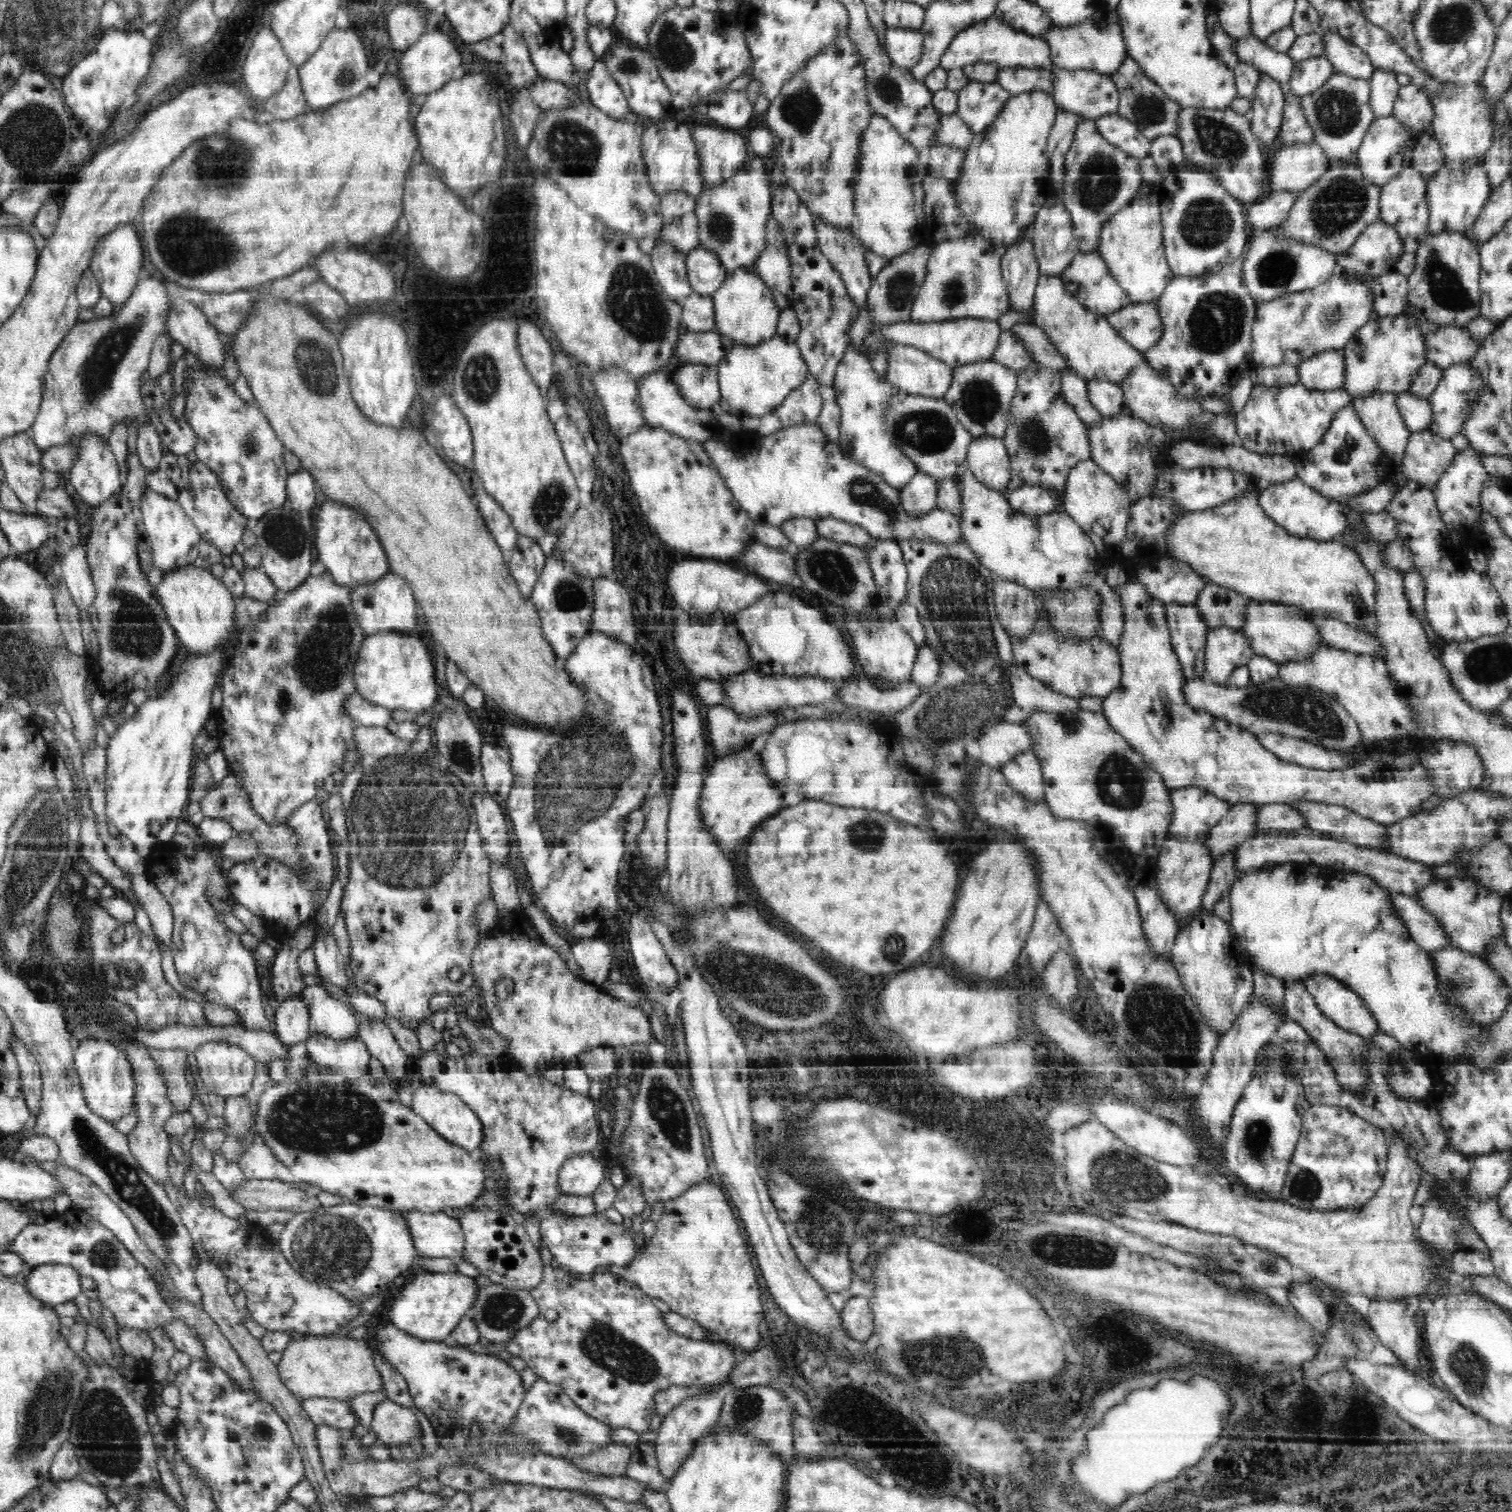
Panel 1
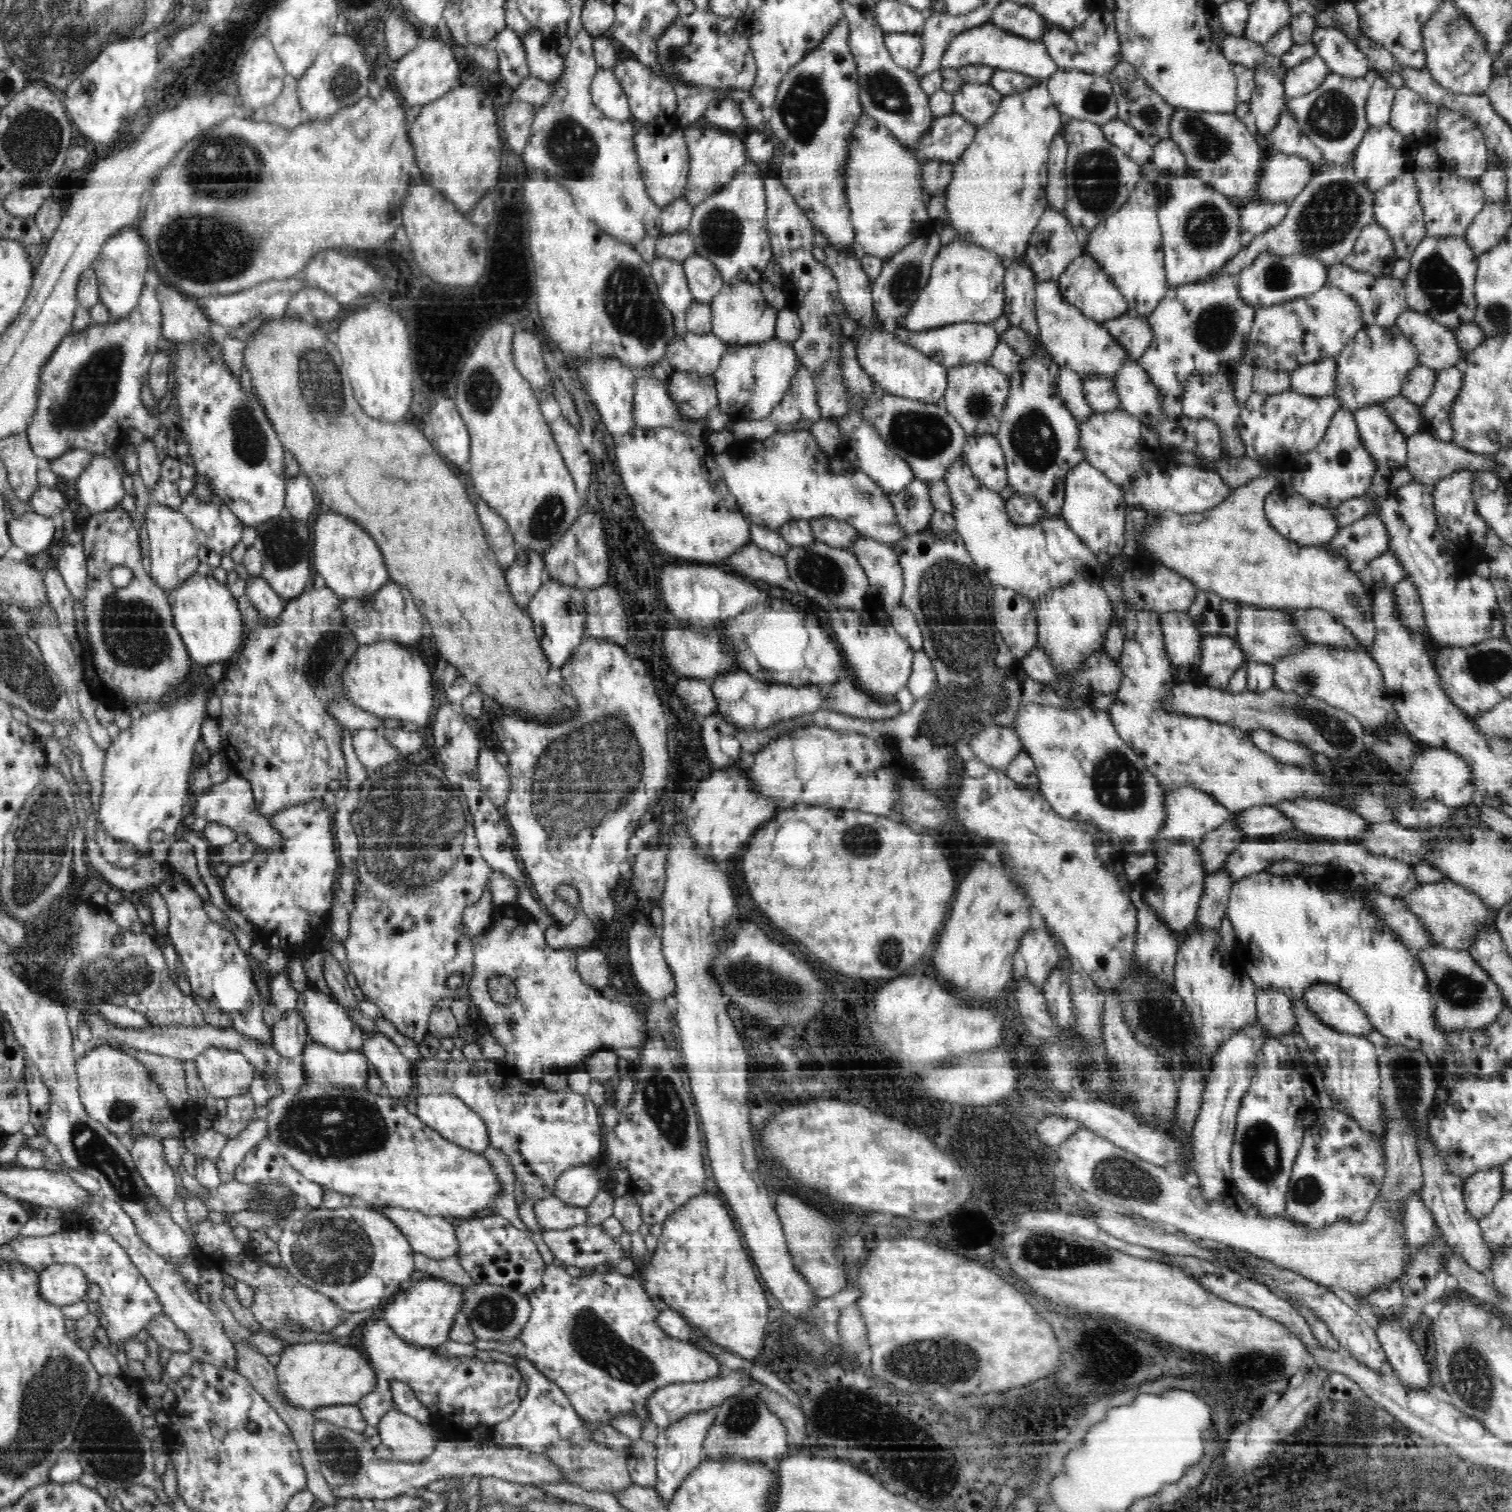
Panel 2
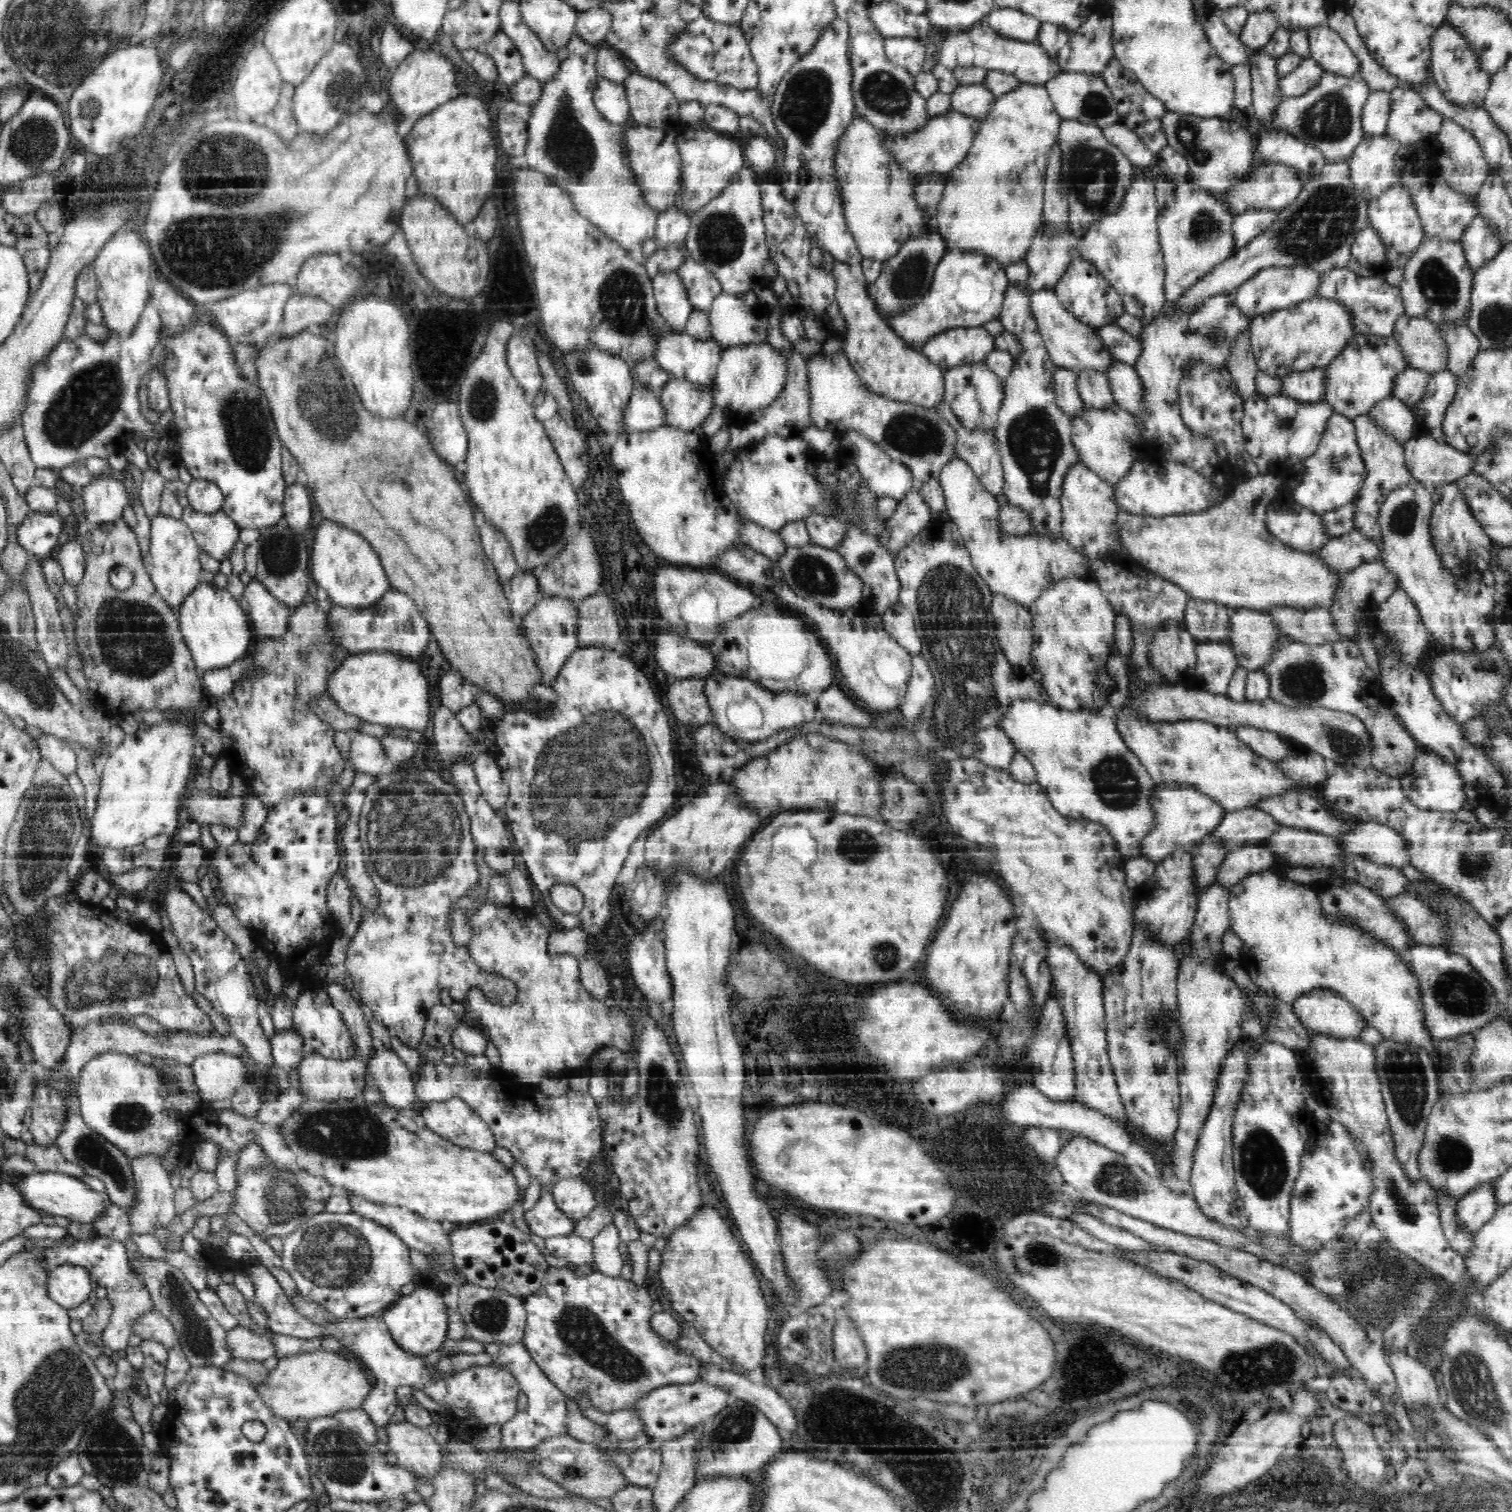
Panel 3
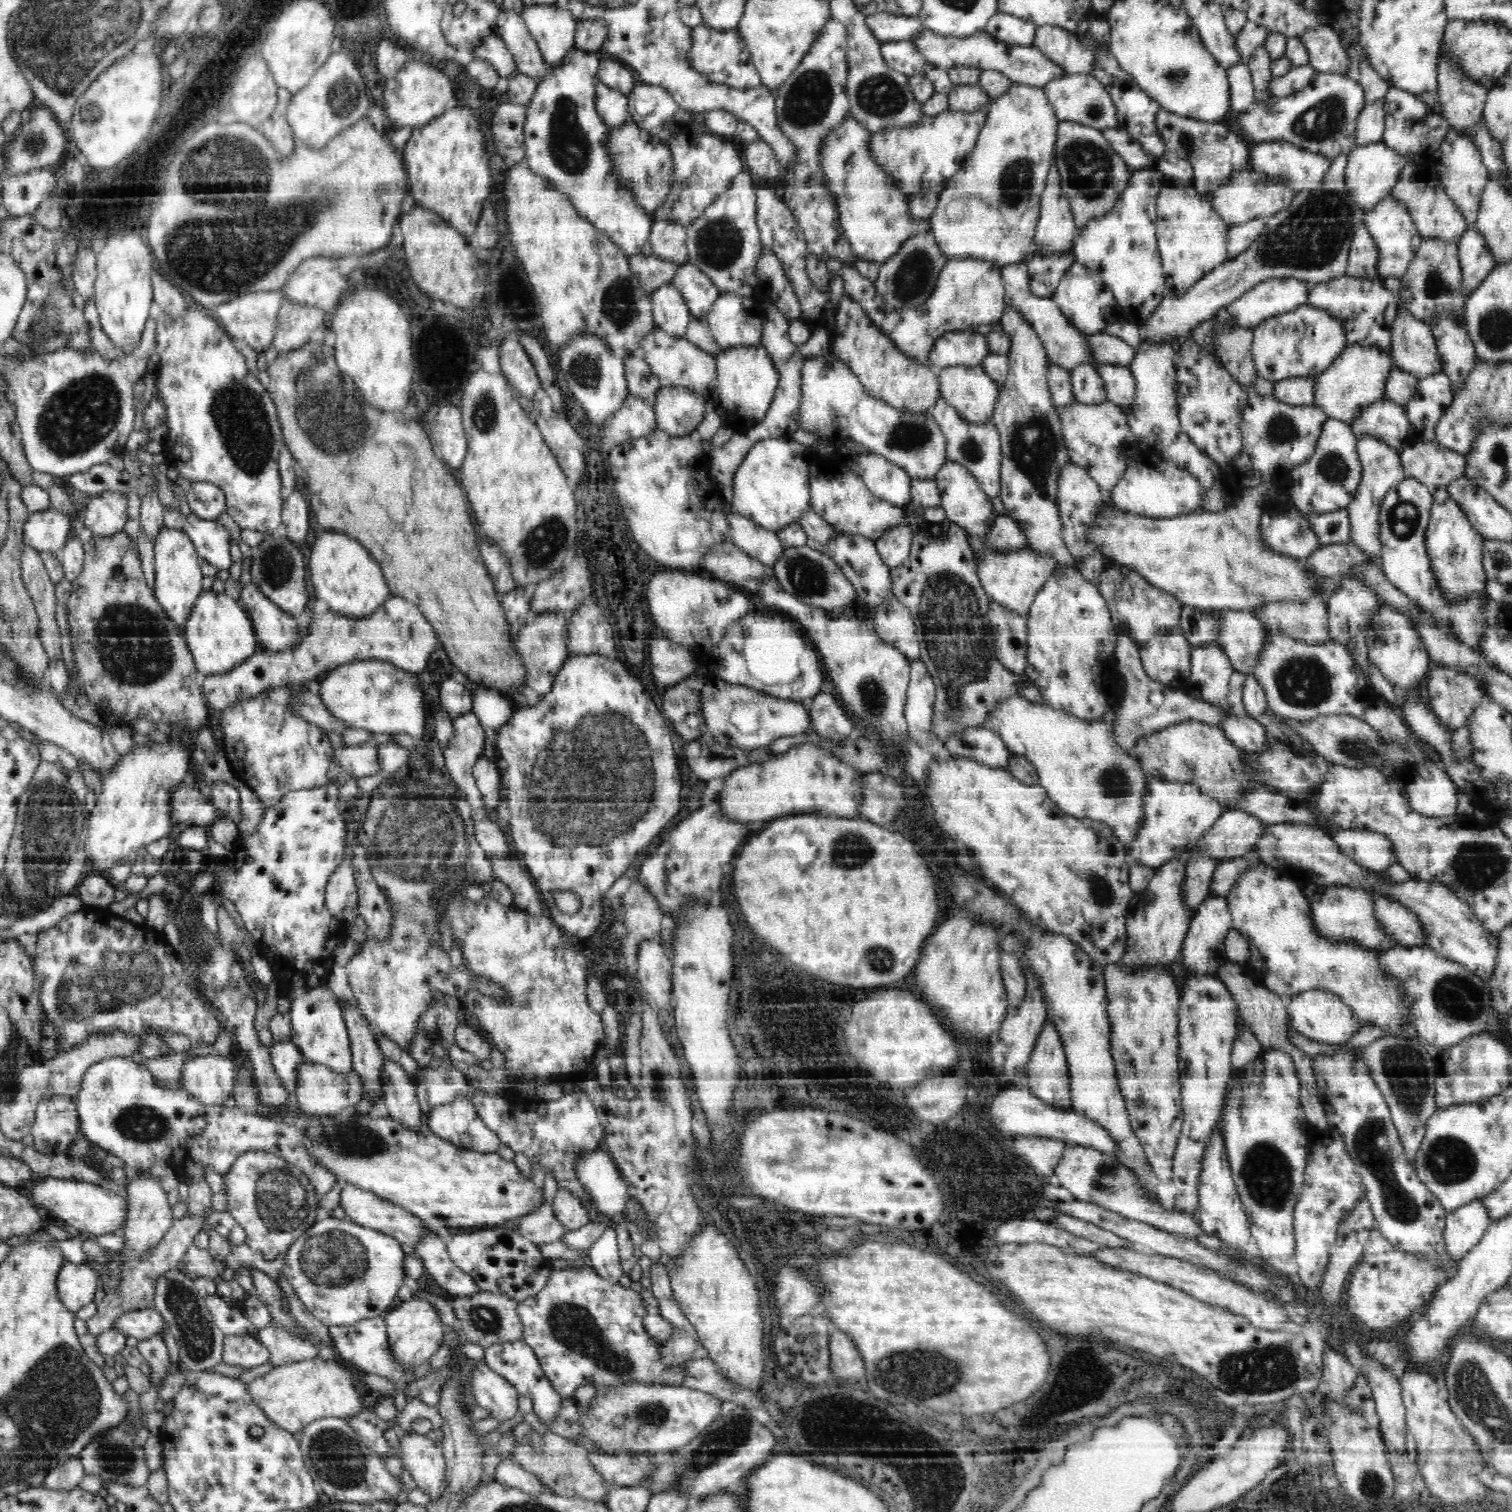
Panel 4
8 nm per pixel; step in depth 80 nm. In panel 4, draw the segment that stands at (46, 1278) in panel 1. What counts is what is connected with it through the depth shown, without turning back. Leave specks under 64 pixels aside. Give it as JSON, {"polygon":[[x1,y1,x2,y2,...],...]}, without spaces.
{"polygon":[[66,1261,57,1274,58,1297,71,1311,77,1311,100,1298,100,1277,96,1269,85,1263]]}

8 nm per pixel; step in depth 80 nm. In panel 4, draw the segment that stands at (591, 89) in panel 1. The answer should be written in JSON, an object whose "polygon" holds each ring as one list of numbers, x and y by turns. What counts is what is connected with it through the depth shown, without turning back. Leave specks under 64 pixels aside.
{"polygon":[[600,82,595,93,595,107,603,123,610,128,631,121,627,96]]}

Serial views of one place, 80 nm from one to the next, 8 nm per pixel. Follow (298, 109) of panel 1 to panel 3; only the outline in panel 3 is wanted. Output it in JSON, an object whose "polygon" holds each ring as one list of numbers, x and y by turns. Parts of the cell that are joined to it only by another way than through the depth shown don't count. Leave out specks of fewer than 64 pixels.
{"polygon":[[283,83,278,104,272,112,268,112,262,122,264,126,270,126,270,130,278,132,286,142,290,142,296,135,301,134,299,125,296,124,294,111,292,108,292,99,295,94,295,87,290,84]]}

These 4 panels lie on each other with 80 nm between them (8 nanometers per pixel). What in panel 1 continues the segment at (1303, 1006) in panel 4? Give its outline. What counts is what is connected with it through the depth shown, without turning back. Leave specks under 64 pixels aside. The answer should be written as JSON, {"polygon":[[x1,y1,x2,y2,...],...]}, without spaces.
{"polygon":[[1314,974,1304,983,1308,993,1314,997,1318,1010,1328,1020,1334,1021,1339,1028,1355,1033,1364,1039,1372,1038,1380,1033,1376,1020,1371,1016,1370,1009,1360,999,1360,995,1354,994,1350,987,1339,982,1338,979,1330,978,1328,975]]}

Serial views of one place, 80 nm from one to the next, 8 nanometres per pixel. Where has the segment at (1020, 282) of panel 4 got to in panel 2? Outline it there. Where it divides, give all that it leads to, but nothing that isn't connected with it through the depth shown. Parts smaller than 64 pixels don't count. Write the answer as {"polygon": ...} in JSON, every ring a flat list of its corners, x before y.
{"polygon":[[1040,281,1035,292,1036,310,1040,340,1051,359,1064,368,1069,368,1084,376,1098,375,1116,378,1118,370,1128,362,1126,350,1110,335,1104,323,1096,323,1086,318,1086,315,1070,306,1059,291,1058,281]]}

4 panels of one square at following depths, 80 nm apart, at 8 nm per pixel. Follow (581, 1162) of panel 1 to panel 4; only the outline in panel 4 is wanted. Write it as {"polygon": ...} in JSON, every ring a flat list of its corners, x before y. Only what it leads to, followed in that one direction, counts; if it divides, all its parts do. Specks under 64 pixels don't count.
{"polygon":[[557,1187,552,1209,554,1209,554,1215,568,1231,584,1226,589,1220,588,1209,586,1205,582,1205,582,1199,578,1199,576,1193,564,1187]]}

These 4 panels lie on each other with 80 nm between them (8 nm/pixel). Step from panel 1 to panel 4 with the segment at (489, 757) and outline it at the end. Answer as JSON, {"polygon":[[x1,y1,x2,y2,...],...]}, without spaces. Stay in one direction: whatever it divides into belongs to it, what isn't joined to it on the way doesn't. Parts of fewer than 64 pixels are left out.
{"polygon":[[480,757,473,766,473,775,476,779,476,786,482,795,482,800,485,806,490,808,496,807,504,799,501,797,501,793,505,793,500,788,500,776,499,768,495,761,490,761,488,757]]}

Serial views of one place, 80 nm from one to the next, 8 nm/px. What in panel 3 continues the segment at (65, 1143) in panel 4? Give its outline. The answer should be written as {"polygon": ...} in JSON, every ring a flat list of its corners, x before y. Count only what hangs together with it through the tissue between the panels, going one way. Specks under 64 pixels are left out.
{"polygon":[[38,1082,35,1084,32,1104,29,1131,33,1134,33,1142,45,1148,55,1145,57,1134,62,1128,61,1124,67,1117,64,1096]]}

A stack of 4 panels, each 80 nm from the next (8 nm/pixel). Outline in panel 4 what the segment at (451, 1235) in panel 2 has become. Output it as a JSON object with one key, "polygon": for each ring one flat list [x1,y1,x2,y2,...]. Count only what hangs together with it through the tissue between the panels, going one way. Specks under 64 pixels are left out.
{"polygon":[[342,1183,339,1204,345,1218,350,1219,350,1222,358,1223,358,1226,366,1227,369,1230,380,1231,401,1244,416,1246,430,1232,428,1225,422,1219,412,1215,404,1207,384,1200,366,1189,358,1188,354,1184]]}

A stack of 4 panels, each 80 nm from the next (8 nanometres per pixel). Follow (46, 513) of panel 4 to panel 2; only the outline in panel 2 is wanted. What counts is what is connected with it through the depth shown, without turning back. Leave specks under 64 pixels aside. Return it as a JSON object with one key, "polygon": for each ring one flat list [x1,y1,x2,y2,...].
{"polygon":[[36,512,26,513,18,518,8,516,7,529,12,543,23,549,29,557,48,550,56,543,54,520]]}

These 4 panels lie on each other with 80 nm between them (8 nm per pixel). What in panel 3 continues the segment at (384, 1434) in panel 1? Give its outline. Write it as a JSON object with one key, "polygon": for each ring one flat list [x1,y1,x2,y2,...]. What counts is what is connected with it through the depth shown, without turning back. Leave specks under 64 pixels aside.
{"polygon":[[404,1419,386,1424,389,1452,396,1455,397,1464,418,1475,422,1483,430,1484,441,1470,441,1445,427,1428,420,1428]]}

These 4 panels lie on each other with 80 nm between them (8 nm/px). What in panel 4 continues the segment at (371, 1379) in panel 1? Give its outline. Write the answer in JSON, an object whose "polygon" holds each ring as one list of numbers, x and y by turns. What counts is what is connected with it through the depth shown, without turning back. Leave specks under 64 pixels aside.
{"polygon":[[319,1356,274,1367,269,1373,248,1383,246,1392,251,1402,266,1414,274,1426,294,1435,315,1420,324,1417,346,1419,363,1409,363,1394,354,1387,352,1372,341,1361,324,1360]]}

